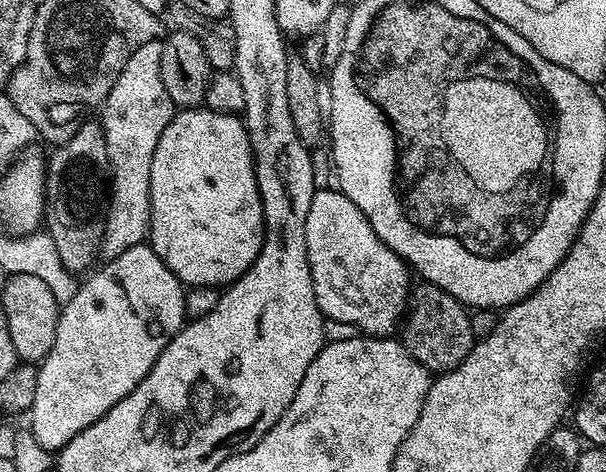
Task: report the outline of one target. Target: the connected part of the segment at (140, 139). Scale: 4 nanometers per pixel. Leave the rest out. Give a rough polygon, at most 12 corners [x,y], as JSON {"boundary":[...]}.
{"boundary":[[163,40],[125,62],[101,109],[111,159],[102,255],[151,230],[153,150],[177,109]]}

